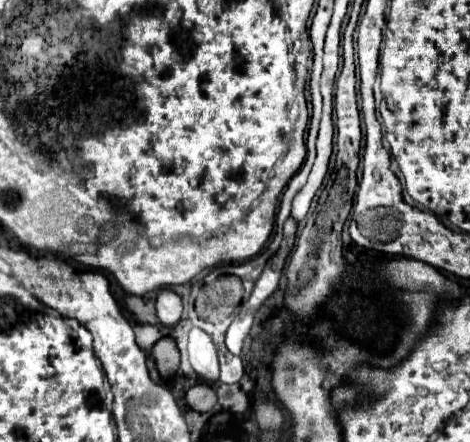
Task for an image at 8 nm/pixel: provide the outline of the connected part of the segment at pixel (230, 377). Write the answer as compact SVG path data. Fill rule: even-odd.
M226 345L216 347L218 349L218 359L220 359L220 383L238 383L240 377L244 375L244 365L238 361L236 355L232 355Z

